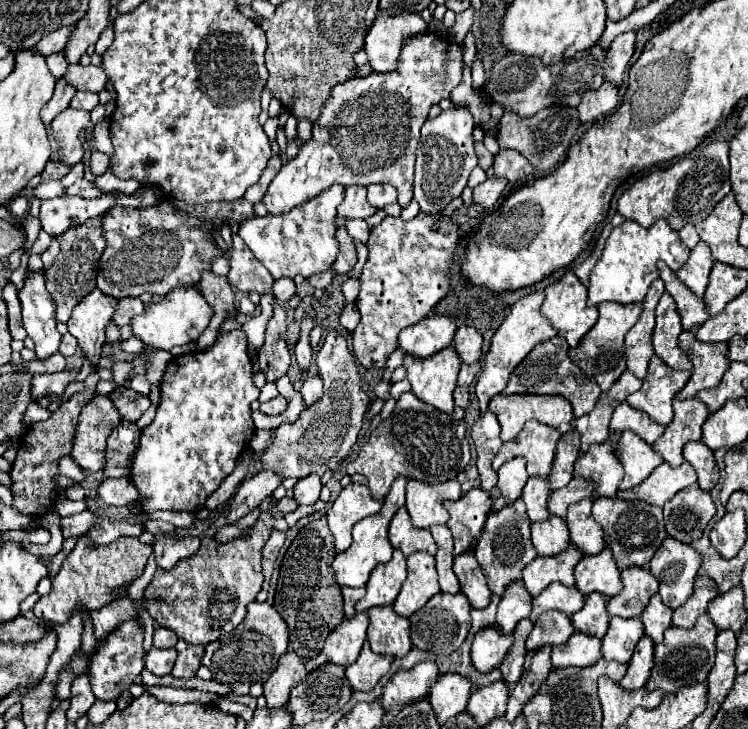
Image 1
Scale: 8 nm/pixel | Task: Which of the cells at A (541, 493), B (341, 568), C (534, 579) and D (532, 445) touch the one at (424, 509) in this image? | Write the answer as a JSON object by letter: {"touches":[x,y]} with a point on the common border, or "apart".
{"A":"apart","B":{"touches":[405,491]},"C":"apart","D":"apart"}

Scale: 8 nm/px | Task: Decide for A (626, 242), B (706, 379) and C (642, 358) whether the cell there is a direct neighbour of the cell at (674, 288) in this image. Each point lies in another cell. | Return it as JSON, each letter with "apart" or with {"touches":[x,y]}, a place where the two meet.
{"A":{"touches":[666,265]},"B":{"touches":[692,327]},"C":{"touches":[663,282]}}

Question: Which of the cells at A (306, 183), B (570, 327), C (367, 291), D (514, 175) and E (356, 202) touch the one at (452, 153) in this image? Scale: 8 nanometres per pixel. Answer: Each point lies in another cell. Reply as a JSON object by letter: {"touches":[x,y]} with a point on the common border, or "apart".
{"A":{"touches":[416,159]},"B":"apart","C":{"touches":[430,215]},"D":"apart","E":"apart"}

